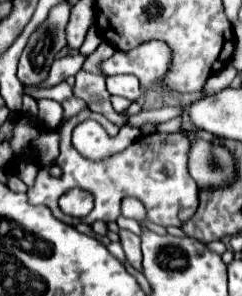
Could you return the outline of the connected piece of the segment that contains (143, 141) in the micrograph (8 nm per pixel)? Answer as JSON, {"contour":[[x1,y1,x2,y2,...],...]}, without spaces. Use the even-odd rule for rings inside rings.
{"contour":[[81,111,79,115,75,115,75,119,69,119,61,129,61,155,57,159,57,165,63,167,63,177,51,177,47,171,41,171,35,179,35,185,29,189,29,203,31,205,47,205,51,209,51,213,67,223,67,225,77,225,77,223,93,223,93,221,117,221,117,217,121,215,121,201,125,197,135,197,139,199,145,209,147,209,147,221,161,225,161,227,181,227,183,223,187,223,191,219,191,215,195,215,195,209,199,205,197,199,197,191,195,191,195,181,191,179,188,171,188,153,190,149,189,141,181,133,151,133,151,135,143,135,139,137,131,147,127,147,125,151,117,153,115,157,103,159,103,161,91,161,85,159,71,143,71,133,75,129,75,125,79,125,81,121,93,119,97,123,103,125,103,129,111,136,116,136,120,127,111,123,109,119,105,119,99,113,93,111],[73,189,85,189,95,197,95,207,87,217,71,217,65,215,57,201,59,197]]}

